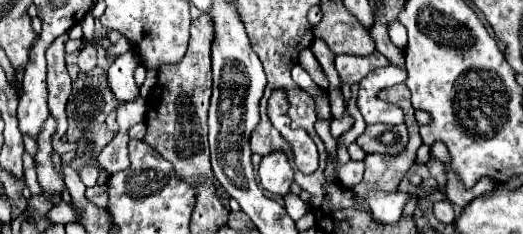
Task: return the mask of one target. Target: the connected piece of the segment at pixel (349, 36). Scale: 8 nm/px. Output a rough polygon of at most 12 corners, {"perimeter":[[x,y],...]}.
{"perimeter":[[320,21],[314,35],[334,53],[370,55],[374,41],[358,23]]}

